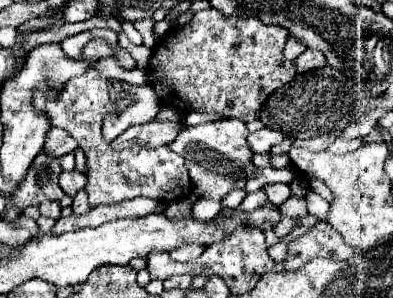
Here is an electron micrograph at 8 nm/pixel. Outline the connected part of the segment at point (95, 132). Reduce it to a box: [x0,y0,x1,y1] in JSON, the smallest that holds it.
[35,68,191,206]

